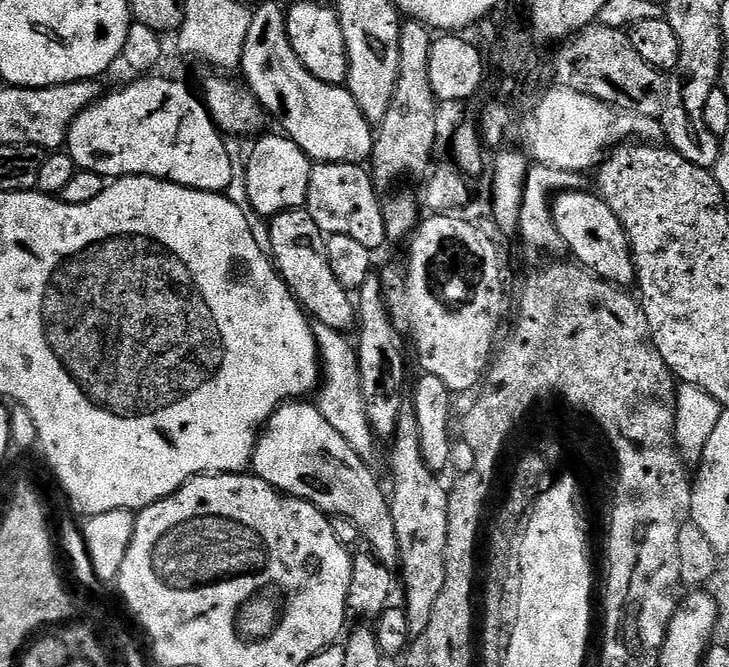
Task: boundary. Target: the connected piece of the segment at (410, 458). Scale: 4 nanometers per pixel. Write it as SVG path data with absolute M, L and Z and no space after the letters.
M406 402L402 406L402 412L398 414L398 426L396 434L390 441L392 447L392 492L390 488L390 503L392 505L392 517L394 518L394 531L398 533L398 550L400 551L400 559L398 561L398 569L400 568L400 576L398 572L398 580L404 583L404 601L402 607L406 618L410 620L410 630L413 634L422 634L430 626L430 614L434 614L434 602L438 602L438 594L442 594L442 586L446 583L446 534L448 533L448 493L447 487L440 485L441 477L430 470L426 466L426 458L422 458L422 442L418 432L418 414L414 406L410 402Z

